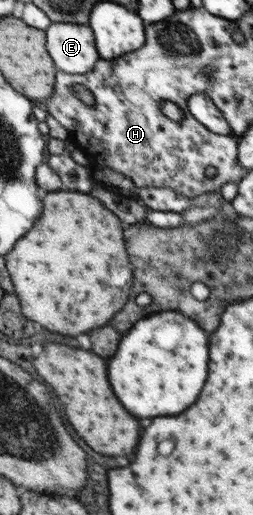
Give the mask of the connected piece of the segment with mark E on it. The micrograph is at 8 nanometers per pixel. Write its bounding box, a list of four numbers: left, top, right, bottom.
[46,22,100,75]

